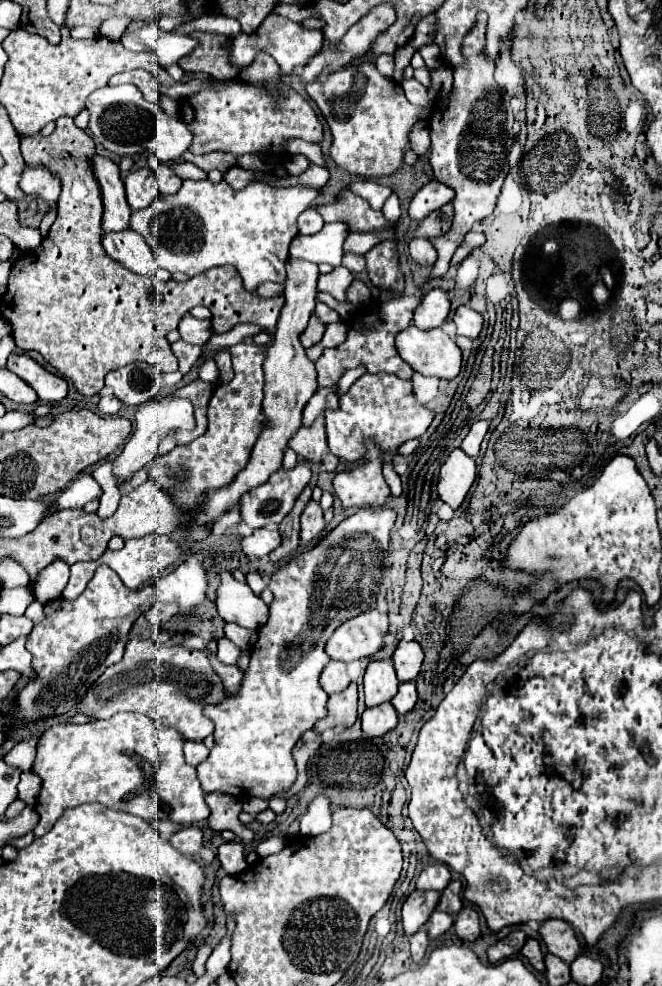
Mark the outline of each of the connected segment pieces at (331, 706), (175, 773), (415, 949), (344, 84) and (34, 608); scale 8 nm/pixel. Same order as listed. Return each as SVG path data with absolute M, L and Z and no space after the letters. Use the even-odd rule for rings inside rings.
M351 683L341 693L329 695L327 709L329 709L329 715L313 727L315 733L323 733L337 725L351 727L357 721L357 683Z
M117 713L107 721L83 725L53 725L37 745L33 771L41 775L43 785L35 809L41 819L35 837L51 831L55 821L71 807L83 803L101 803L115 811L125 811L143 819L167 819L177 825L193 825L209 817L205 791L197 779L195 767L183 757L185 739L177 729L155 725L143 713ZM159 779L159 805L155 801Z
M421 927L409 941L411 941L411 957L413 957L415 963L419 963L425 957L425 951L427 951L427 945L429 945L429 937L427 937L425 927Z
M361 63L357 67L343 67L329 77L319 77L317 81L307 85L309 97L321 109L333 143L329 147L331 159L343 171L367 179L377 179L385 175L393 175L401 165L407 151L411 151L409 133L413 125L421 119L427 119L435 107L435 101L451 95L453 85L453 69L441 65L431 69L431 85L427 89L429 103L425 107L413 105L403 97L401 85L379 75L373 63Z
M34 600L28 609L26 609L24 615L30 618L35 623L35 625L39 624L45 617L44 605L37 600Z

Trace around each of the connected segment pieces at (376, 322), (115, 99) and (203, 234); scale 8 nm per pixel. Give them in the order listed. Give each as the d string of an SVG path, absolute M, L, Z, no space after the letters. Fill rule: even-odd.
M401 293L385 303L377 303L377 305L369 305L369 307L361 307L365 309L363 313L359 313L357 317L353 317L349 321L349 331L347 331L347 339L333 349L325 349L323 355L319 357L319 361L315 363L317 367L317 375L319 375L319 387L329 387L329 383L337 383L341 379L341 375L349 369L357 369L357 367L365 367L367 373L399 373L401 379L411 379L413 377L413 369L411 365L407 365L397 349L395 349L395 335L401 333L403 329L409 327L411 319L413 319L413 311L417 309L421 297L419 295L407 295ZM355 323L361 323L361 329L355 329Z
M135 85L101 87L87 99L85 107L91 111L89 131L111 153L135 155L141 151L155 153L163 163L177 161L191 147L191 131L179 117L167 115L157 103L149 103Z
M183 181L183 187L175 195L159 195L147 209L139 209L131 213L131 229L141 233L149 243L157 265L165 267L169 273L181 271L189 277L195 277L207 269L233 265L247 291L255 291L261 283L275 281L283 283L287 279L285 263L289 259L289 243L299 233L297 231L297 217L313 205L319 191L309 187L273 187L267 183L249 183L249 187L235 191L225 181L211 183L205 181Z

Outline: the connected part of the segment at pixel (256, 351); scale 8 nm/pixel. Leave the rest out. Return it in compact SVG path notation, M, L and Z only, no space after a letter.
M253 339L231 347L229 353L233 355L235 377L229 383L217 385L207 409L207 431L189 445L175 447L171 453L159 455L151 469L151 479L155 479L163 487L163 491L171 493L185 507L193 507L195 503L199 503L201 495L207 489L229 485L229 481L247 465L249 453L263 427L261 401L265 387L265 353L259 345L253 343Z

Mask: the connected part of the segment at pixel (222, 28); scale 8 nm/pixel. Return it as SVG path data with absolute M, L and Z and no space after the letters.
M207 14L179 26L174 31L176 33L187 34L190 34L193 31L202 31L218 33L227 37L234 37L241 31L241 26L236 19L227 17L223 14Z

